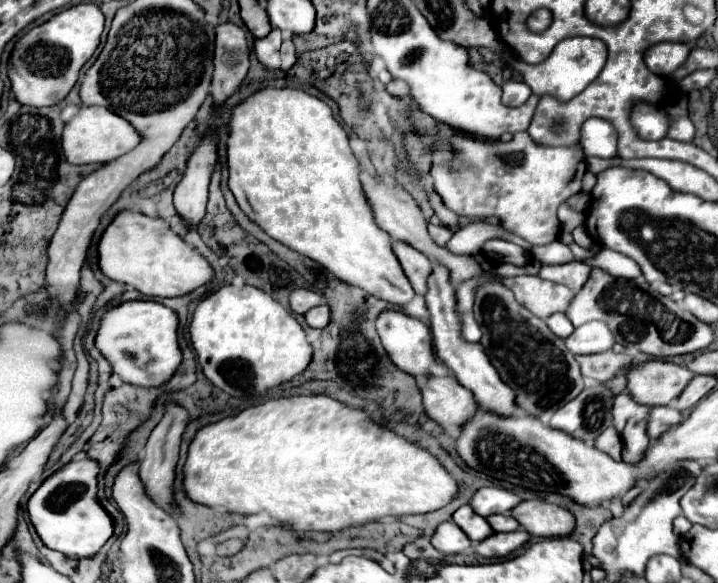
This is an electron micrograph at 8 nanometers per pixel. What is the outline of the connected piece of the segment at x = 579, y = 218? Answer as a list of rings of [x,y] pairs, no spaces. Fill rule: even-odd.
[[[562,203],[562,207],[558,207],[558,219],[566,233],[572,233],[576,227],[580,227],[584,223],[584,215],[580,211],[566,207],[566,203]]]

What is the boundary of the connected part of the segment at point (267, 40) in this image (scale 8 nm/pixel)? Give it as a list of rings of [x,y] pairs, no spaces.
[[[272,29],[264,39],[254,41],[254,53],[264,67],[278,69],[280,67],[280,45],[282,45],[282,31]]]

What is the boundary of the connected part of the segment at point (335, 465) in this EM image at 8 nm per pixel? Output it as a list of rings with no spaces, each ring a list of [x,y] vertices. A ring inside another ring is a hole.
[[[326,395],[270,399],[258,407],[250,407],[238,415],[226,417],[218,423],[212,423],[212,425],[200,429],[196,433],[196,441],[192,441],[192,445],[190,445],[188,459],[184,465],[184,489],[186,489],[188,497],[196,503],[202,503],[202,505],[208,505],[214,509],[222,509],[222,511],[242,513],[242,515],[252,515],[252,513],[260,513],[266,509],[276,521],[286,523],[294,529],[302,529],[302,531],[338,531],[338,529],[344,529],[350,525],[360,525],[370,519],[384,517],[384,515],[402,517],[402,515],[412,515],[412,513],[436,511],[436,509],[442,509],[444,505],[448,505],[458,491],[456,481],[446,473],[446,469],[426,449],[420,449],[418,445],[408,443],[404,437],[398,437],[396,433],[372,423],[364,411],[346,407]]]

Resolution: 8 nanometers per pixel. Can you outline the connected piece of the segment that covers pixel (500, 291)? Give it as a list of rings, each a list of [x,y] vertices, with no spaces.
[[[496,279],[482,281],[482,285],[476,287],[474,317],[482,329],[480,343],[486,355],[502,381],[516,391],[516,403],[524,413],[532,417],[542,417],[546,413],[554,415],[562,405],[582,393],[584,381],[580,365],[566,349],[564,339],[556,337],[542,319],[522,307],[506,285]]]

